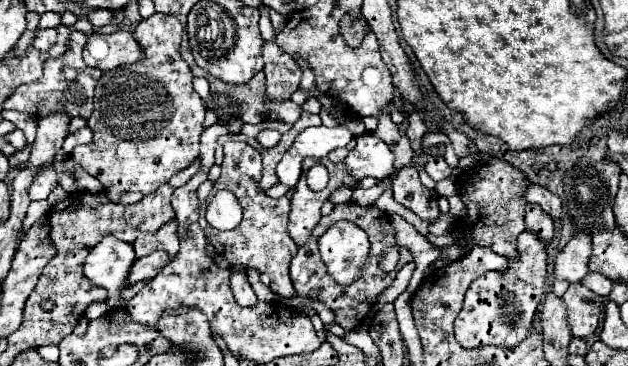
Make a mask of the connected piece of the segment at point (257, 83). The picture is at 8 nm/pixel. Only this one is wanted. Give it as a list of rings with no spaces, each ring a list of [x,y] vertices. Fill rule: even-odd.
[[[190,61],[190,69],[196,77],[206,77],[210,81],[210,91],[214,95],[230,95],[238,103],[238,119],[242,119],[244,123],[262,123],[268,117],[266,109],[262,107],[262,95],[266,95],[262,71],[256,73],[254,79],[250,79],[250,83],[242,87],[234,87],[234,85],[222,83],[220,79],[210,77],[194,61]]]

